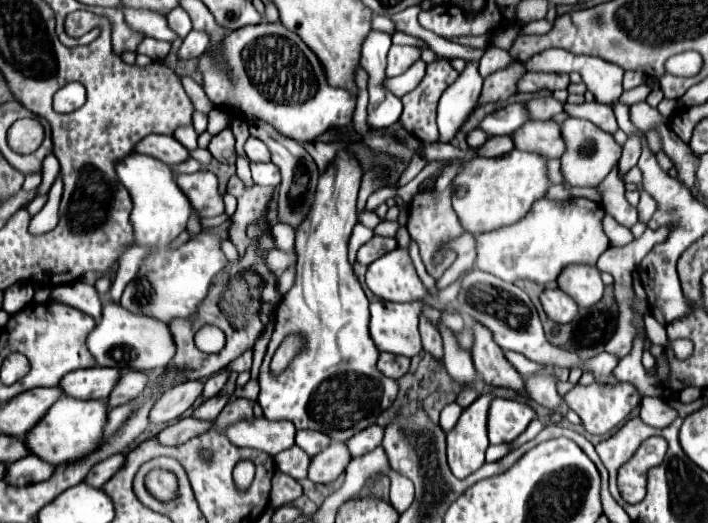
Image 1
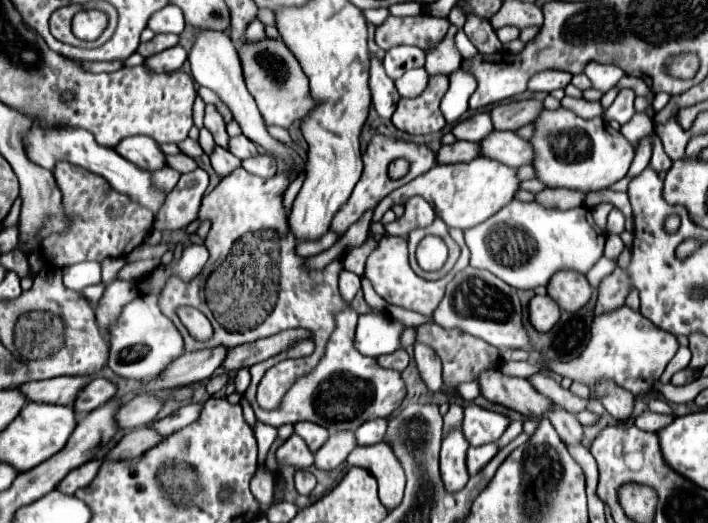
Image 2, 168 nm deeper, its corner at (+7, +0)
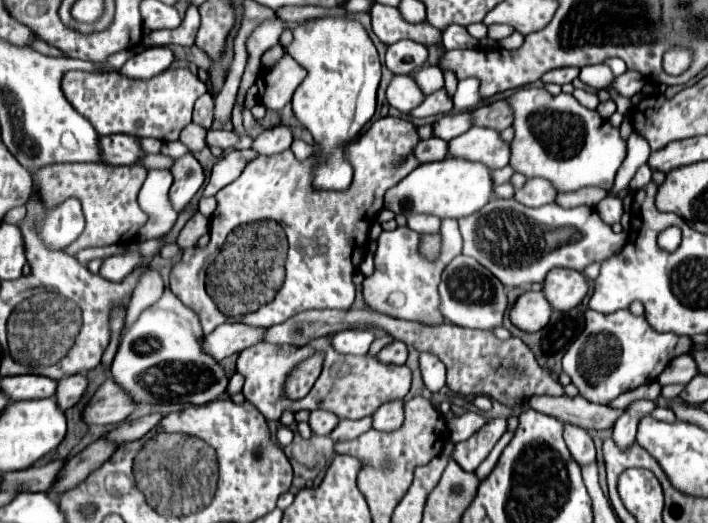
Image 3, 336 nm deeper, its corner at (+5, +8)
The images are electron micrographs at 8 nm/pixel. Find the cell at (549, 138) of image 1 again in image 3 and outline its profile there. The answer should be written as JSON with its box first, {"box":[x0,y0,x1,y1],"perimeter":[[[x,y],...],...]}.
{"box":[450,126,510,170],"perimeter":[[[472,126],[470,132],[450,140],[450,158],[482,162],[490,170],[496,170],[508,164],[510,144],[506,144],[494,130]]]}

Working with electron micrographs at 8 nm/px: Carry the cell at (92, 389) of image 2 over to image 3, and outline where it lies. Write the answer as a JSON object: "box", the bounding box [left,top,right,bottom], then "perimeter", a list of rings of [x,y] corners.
{"box":[56,374,86,410],"perimeter":[[[74,374],[74,376],[62,378],[62,380],[58,382],[58,388],[56,388],[58,408],[68,410],[70,406],[74,406],[74,404],[82,398],[84,390],[86,390],[86,376]]]}

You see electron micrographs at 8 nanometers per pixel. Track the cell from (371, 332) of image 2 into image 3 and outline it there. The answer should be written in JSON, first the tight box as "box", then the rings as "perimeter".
{"box":[332,328,374,354],"perimeter":[[[354,328],[354,330],[344,330],[344,332],[336,332],[332,336],[332,348],[336,348],[338,354],[366,354],[372,340],[374,340],[374,332],[368,328]]]}

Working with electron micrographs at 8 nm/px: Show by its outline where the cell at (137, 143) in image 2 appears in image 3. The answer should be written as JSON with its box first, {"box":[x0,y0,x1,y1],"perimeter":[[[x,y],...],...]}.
{"box":[98,134,140,166],"perimeter":[[[112,134],[100,136],[98,146],[102,148],[102,164],[108,166],[124,166],[136,164],[140,160],[140,146],[134,136]]]}

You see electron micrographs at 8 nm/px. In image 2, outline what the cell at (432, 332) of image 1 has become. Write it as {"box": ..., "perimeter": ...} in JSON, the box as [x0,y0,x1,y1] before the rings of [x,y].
{"box":[414,342,442,392],"perimeter":[[[416,342],[414,344],[414,356],[416,356],[416,364],[420,370],[422,380],[426,382],[426,386],[436,392],[442,386],[442,366],[440,366],[440,358],[436,356],[436,352],[432,352],[432,348],[428,348],[426,344]]]}

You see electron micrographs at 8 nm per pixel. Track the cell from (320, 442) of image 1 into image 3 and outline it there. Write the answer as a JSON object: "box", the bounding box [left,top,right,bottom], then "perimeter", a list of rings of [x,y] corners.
{"box":[308,410,340,436],"perimeter":[[[314,410],[310,414],[310,420],[308,420],[312,432],[314,434],[320,434],[320,436],[330,434],[336,428],[338,422],[340,422],[340,418],[334,416],[334,414],[330,414],[330,412],[326,412],[326,410]]]}

